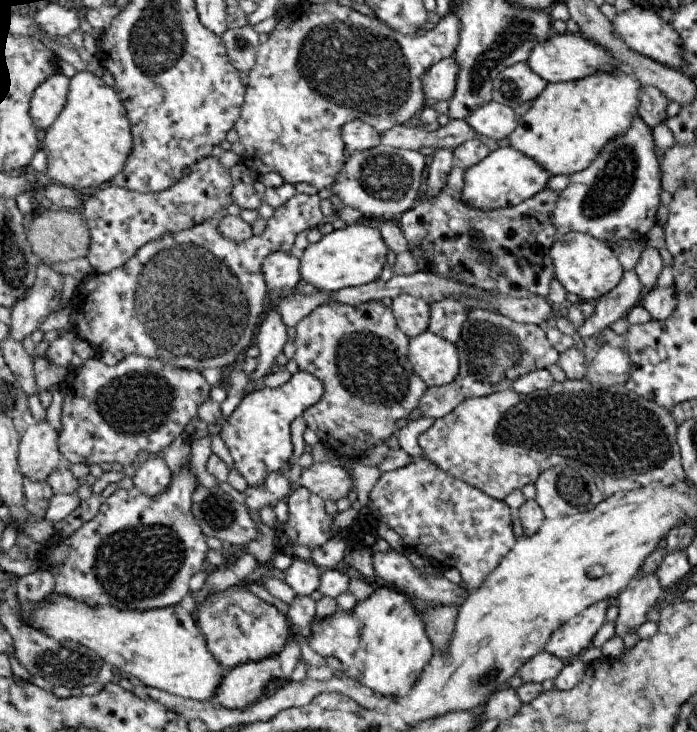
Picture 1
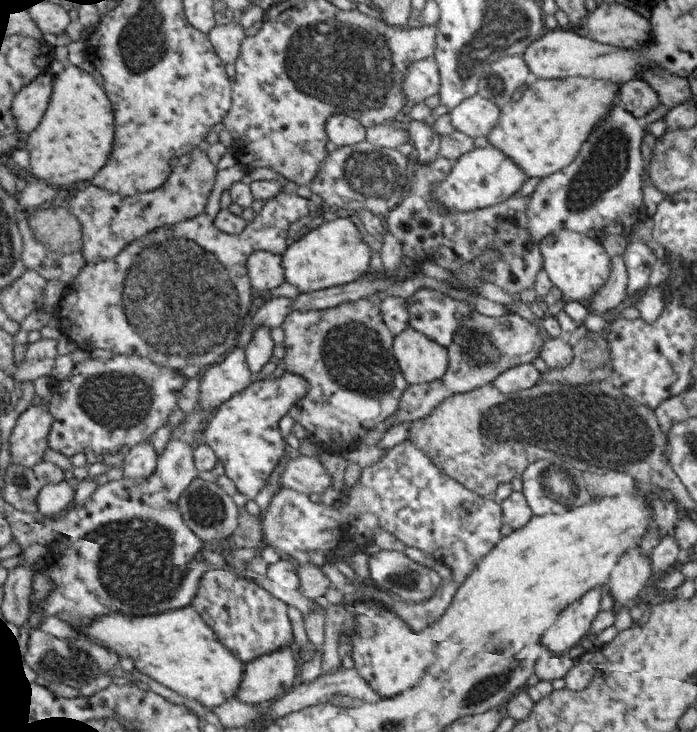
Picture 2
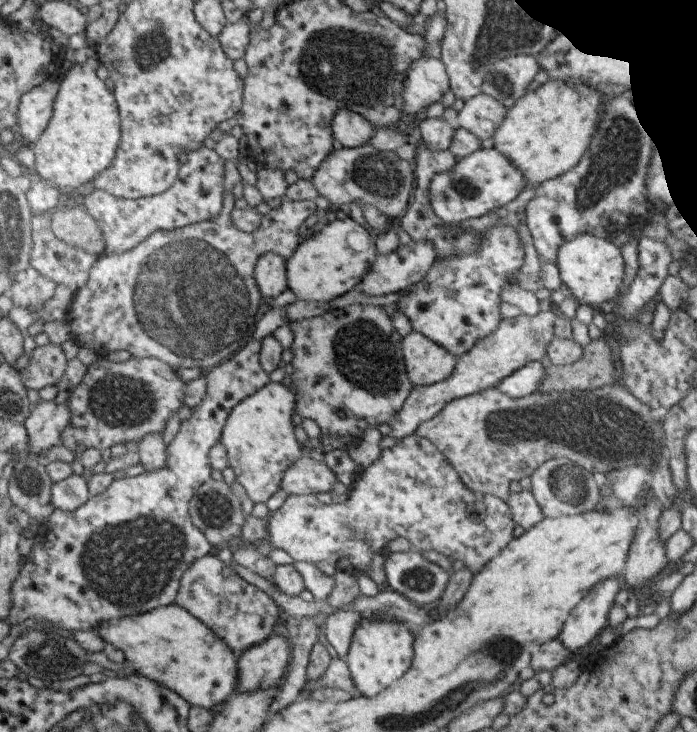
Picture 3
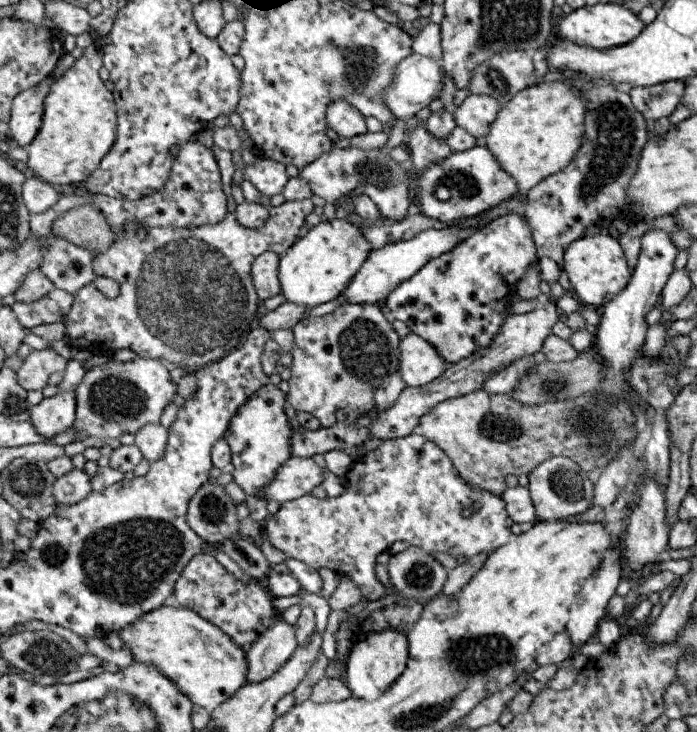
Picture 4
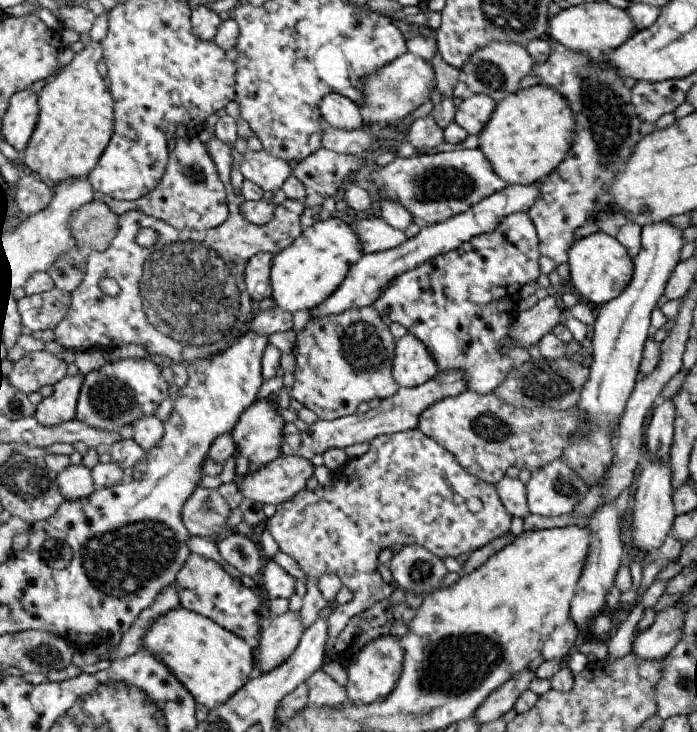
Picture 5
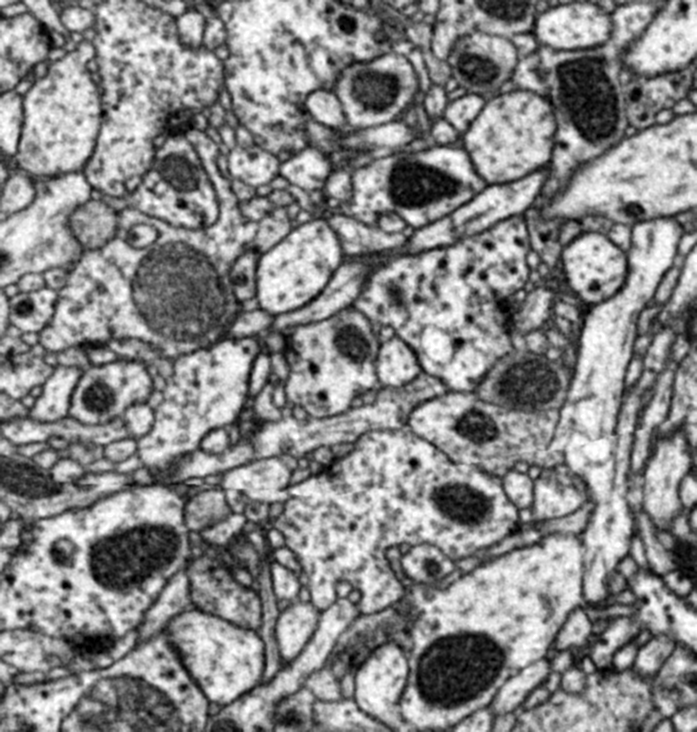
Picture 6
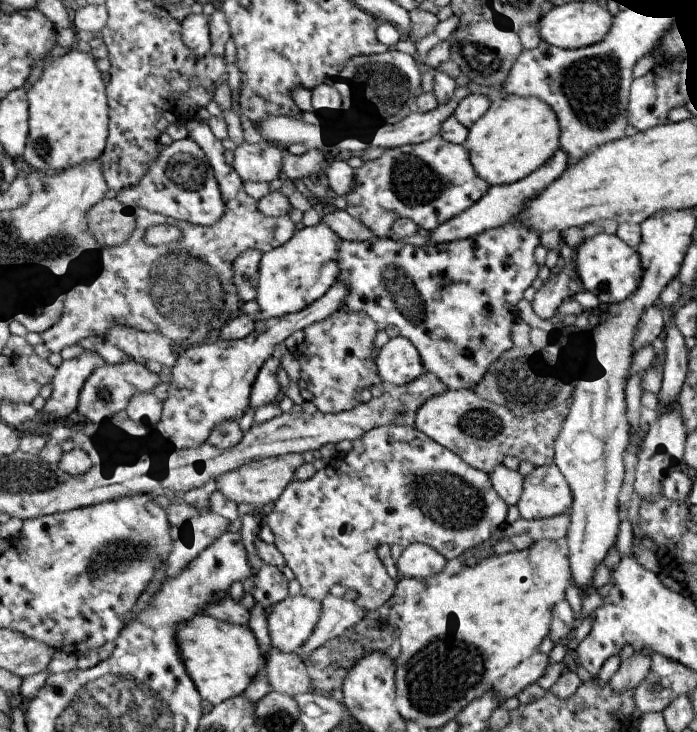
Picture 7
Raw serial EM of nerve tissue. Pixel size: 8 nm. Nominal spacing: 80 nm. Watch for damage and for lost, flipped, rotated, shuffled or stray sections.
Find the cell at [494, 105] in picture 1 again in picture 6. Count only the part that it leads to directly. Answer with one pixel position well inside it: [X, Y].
[460, 113]

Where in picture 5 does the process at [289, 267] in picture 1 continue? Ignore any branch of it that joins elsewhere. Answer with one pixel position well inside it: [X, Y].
[260, 284]

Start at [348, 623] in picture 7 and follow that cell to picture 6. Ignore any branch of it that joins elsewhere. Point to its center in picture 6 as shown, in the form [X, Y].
[239, 731]

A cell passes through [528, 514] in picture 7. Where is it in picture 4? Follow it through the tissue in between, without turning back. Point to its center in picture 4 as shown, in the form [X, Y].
[559, 490]

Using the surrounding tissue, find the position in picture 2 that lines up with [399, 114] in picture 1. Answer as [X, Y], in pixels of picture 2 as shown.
[388, 112]

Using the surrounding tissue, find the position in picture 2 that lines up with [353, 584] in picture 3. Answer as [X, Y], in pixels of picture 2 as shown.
[342, 582]

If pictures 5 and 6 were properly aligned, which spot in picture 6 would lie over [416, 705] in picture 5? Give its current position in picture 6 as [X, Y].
[425, 704]

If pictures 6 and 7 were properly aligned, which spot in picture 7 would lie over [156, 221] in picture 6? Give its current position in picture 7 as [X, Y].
[165, 220]

